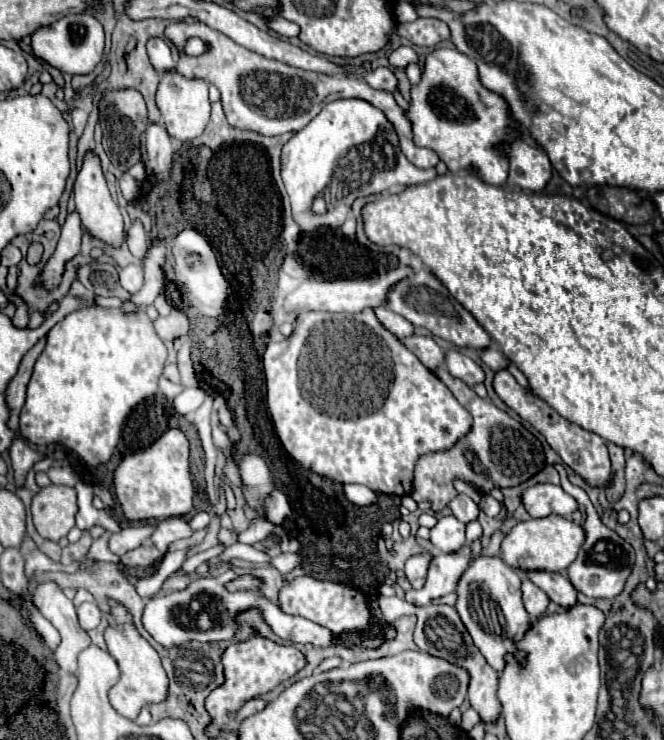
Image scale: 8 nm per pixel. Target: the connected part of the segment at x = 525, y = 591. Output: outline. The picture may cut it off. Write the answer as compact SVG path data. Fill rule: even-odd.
M522 578L522 600L526 606L526 612L532 618L538 618L546 612L550 598L546 596L544 590L540 590L536 584L532 584L528 578Z

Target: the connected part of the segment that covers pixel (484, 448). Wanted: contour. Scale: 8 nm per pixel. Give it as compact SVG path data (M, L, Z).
M438 366L434 374L448 386L448 390L454 394L454 398L472 414L474 424L470 428L470 434L462 436L450 450L424 454L418 458L414 468L414 484L412 484L412 498L416 502L428 500L432 504L432 510L442 510L458 492L452 486L452 478L466 478L472 480L478 488L490 490L490 488L504 488L504 486L516 486L524 480L528 480L532 474L542 470L544 466L544 452L538 438L528 432L518 420L510 418L504 410L496 408L492 402L486 402L484 398L476 396L476 392L466 386L462 380L448 374L446 366Z

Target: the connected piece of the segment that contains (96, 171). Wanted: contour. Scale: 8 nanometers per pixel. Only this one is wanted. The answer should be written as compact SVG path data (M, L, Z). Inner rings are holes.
M88 150L84 154L84 162L82 162L78 176L76 176L76 182L74 182L74 200L76 200L80 220L88 228L90 234L94 234L96 238L100 238L102 242L112 244L112 246L118 246L122 242L122 238L124 238L122 216L120 216L120 210L118 210L118 204L110 196L102 166L100 166L100 158L94 150Z

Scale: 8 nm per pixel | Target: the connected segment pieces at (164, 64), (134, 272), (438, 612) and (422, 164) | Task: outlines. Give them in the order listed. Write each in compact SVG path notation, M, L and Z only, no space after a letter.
M148 40L148 58L156 70L172 70L176 68L172 50L166 40Z
M126 266L120 270L120 284L122 288L126 288L128 292L138 292L144 284L144 270L142 266Z
M414 606L414 614L418 618L416 628L414 628L414 642L416 646L432 656L444 658L454 666L462 666L470 674L470 686L468 686L468 698L472 708L482 716L484 722L494 720L500 714L500 702L496 698L496 688L498 688L498 676L496 672L488 666L488 662L482 658L480 650L474 646L466 626L462 624L458 612L454 606Z
M192 22L192 24L170 24L166 28L166 38L172 40L178 50L182 50L184 42L192 36L198 36L210 44L210 50L198 58L188 58L182 56L178 58L178 70L188 76L188 78L204 78L210 84L218 86L222 94L222 106L226 112L226 118L232 126L236 128L246 128L254 130L266 136L276 136L284 132L298 132L302 130L320 110L324 104L336 100L336 98L362 98L380 108L388 120L394 124L402 152L406 158L418 166L418 168L432 168L436 162L440 162L438 154L434 150L426 150L422 146L414 146L412 140L412 126L410 120L406 118L406 110L402 110L394 96L390 92L374 90L370 88L364 80L354 78L354 76L328 76L328 74L318 74L318 72L304 72L296 70L294 66L288 66L278 60L268 60L262 54L254 54L252 50L246 50L244 46L238 46L234 40L226 38L226 34L218 34L218 30L210 30L210 26L202 22Z

